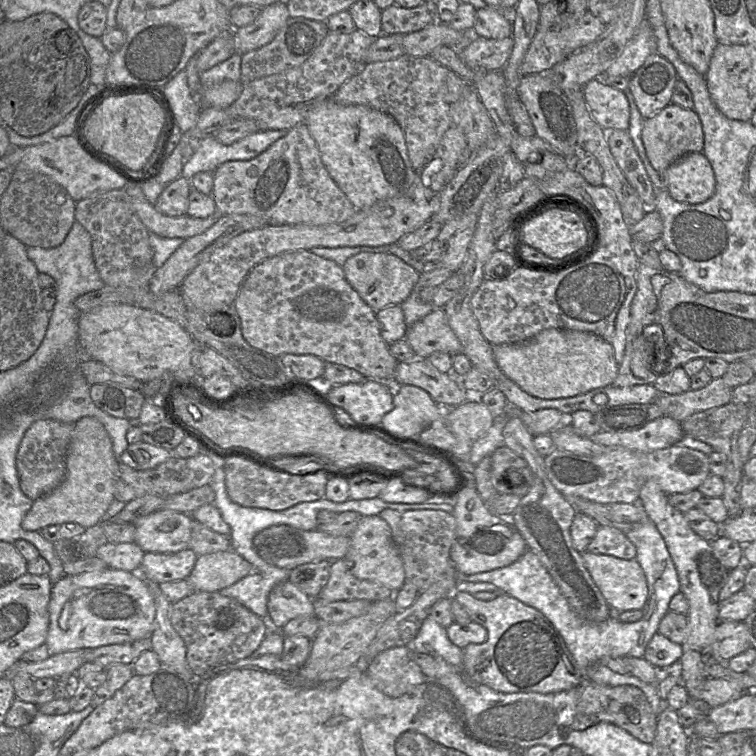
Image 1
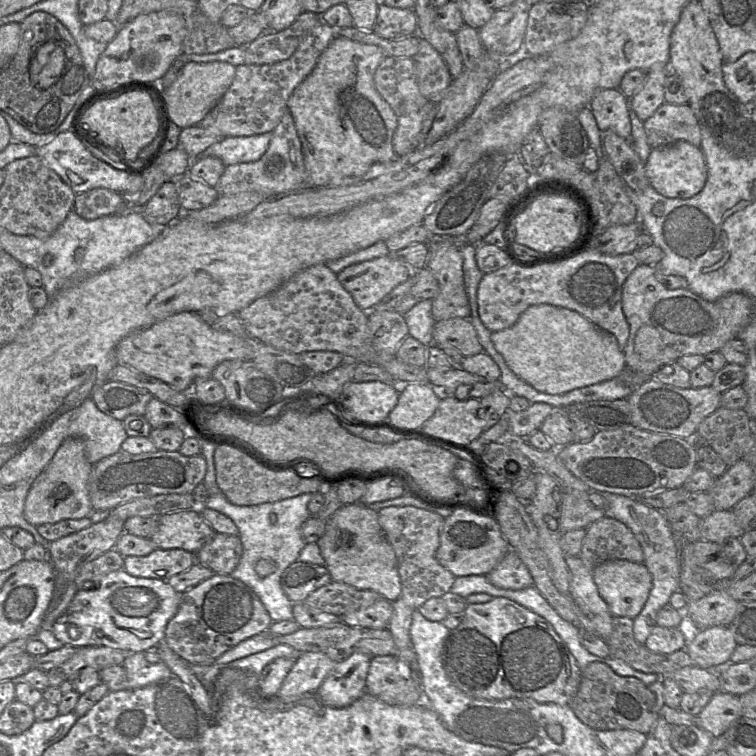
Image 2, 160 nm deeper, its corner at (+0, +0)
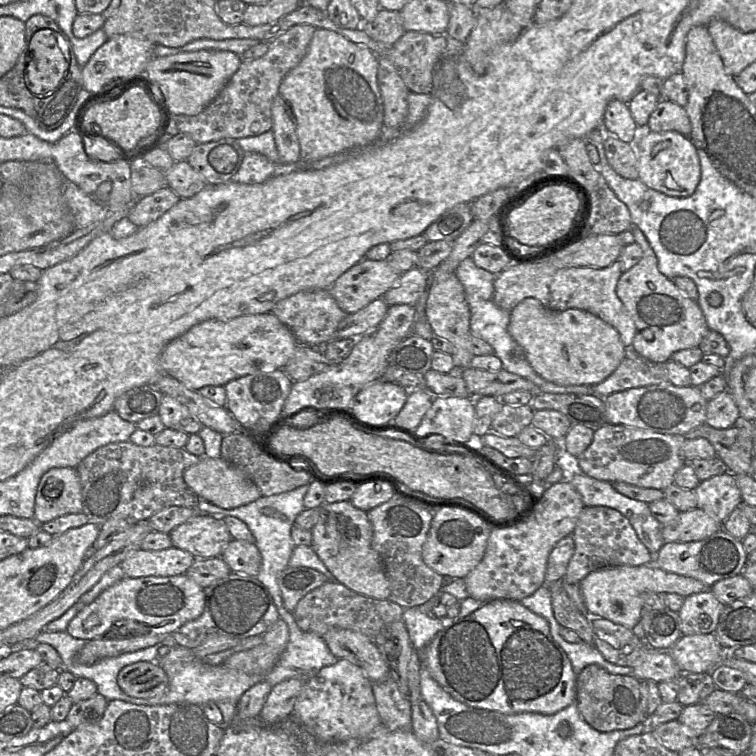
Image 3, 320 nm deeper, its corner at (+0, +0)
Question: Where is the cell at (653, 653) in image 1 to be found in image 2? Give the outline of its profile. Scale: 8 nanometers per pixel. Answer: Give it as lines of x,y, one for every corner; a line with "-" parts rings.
684,617
682,627
660,627
655,625
644,645
654,653
670,654
685,650
689,637
697,631
690,620

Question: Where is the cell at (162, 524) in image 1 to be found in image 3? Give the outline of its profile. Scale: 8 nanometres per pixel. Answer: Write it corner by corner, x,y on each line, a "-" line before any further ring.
197,515
170,533
172,545
191,553
195,559
220,557
232,540
223,518

